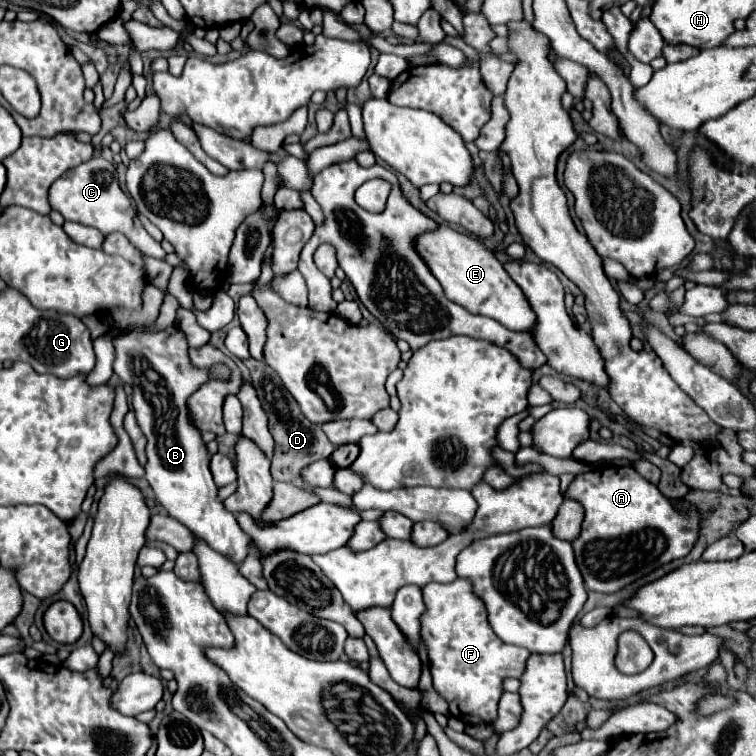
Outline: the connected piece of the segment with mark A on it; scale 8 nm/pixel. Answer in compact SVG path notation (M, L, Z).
M605 465L577 475L565 495L579 499L585 507L583 527L573 541L573 549L575 563L587 589L617 593L657 567L685 557L697 541L697 511L687 505L687 515L677 513L671 499L667 499L657 485L643 479L633 467Z

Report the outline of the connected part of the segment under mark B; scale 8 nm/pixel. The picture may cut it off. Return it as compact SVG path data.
M167 327L165 331L129 331L129 333L121 333L119 337L113 337L113 347L115 347L115 363L113 363L113 371L119 375L119 379L123 383L131 383L133 387L133 413L137 419L137 425L141 427L141 431L147 437L147 481L153 489L153 499L165 509L165 513L173 519L177 519L179 523L183 523L185 527L189 527L197 537L201 537L211 549L215 549L217 553L229 557L233 563L243 561L243 557L247 557L249 553L249 535L243 533L243 529L239 527L237 519L233 513L229 513L223 507L223 501L219 499L219 487L213 481L213 475L209 471L209 461L211 455L207 451L207 445L203 443L201 431L193 425L191 417L189 417L189 409L187 409L187 399L191 397L191 393L195 393L199 389L199 385L211 381L211 379L219 379L219 381L229 381L231 379L231 369L223 363L213 365L211 369L197 369L191 365L189 359L189 345L185 339L185 333L179 327Z

